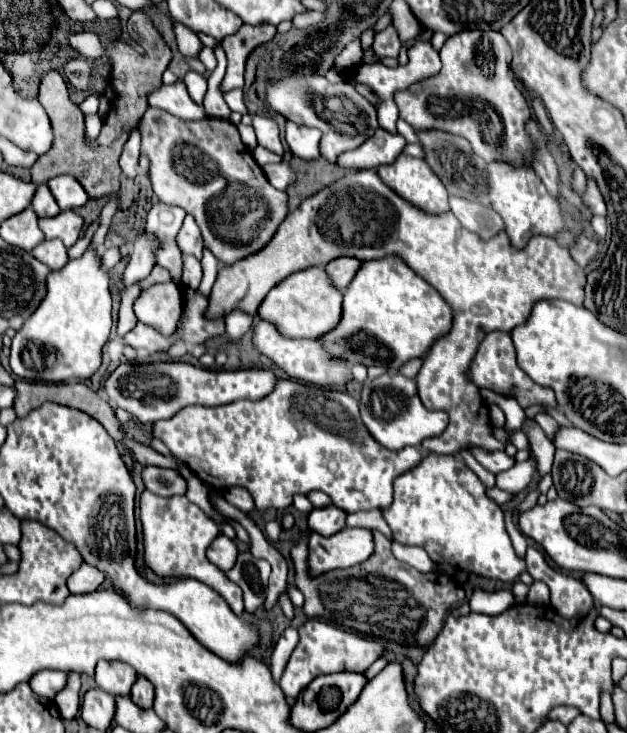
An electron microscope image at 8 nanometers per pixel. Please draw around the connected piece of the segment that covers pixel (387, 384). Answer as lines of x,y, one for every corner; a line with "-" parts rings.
384,373
374,381
366,381
360,399
360,415
372,437
388,449
420,447
424,439
442,435
448,425
448,415
444,411
430,411
422,405
416,389
416,379
404,377
400,373

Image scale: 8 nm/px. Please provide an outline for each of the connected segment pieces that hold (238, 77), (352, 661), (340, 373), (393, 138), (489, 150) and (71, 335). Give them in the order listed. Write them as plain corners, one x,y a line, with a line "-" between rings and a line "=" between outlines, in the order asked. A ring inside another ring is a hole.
242,25
236,35
222,39
222,47
228,57
228,71
222,81
222,89
234,89
244,85
244,63
250,51
270,41
276,35
276,27
272,25
=
308,619
298,631
300,631
300,643
290,655
280,679
280,687
286,693
286,697
298,697
300,691
304,691
304,687
308,687
318,675
336,673
336,671
364,673
378,657
384,655
384,643
380,639
366,637
356,631
338,629
320,619
=
258,321
254,327
254,345
260,353
270,357
278,367
282,367
290,379
318,383
318,385
346,385
352,381
352,365
344,359
332,357
326,349
322,339
292,339
284,337
276,325
268,321
=
382,127
372,135
372,139
368,139
368,143
360,145
356,151
346,151
344,155
340,155
338,165
340,167
348,167
348,169
376,169
380,165
392,163
406,147
406,139
400,133
388,133
=
460,31
444,43
442,51
442,71
430,79
424,79
420,83
414,83
408,91
400,91
394,95
394,101
400,109
400,117
412,125
416,131
444,131
450,135
460,135
464,137
470,145
472,151
482,157
486,163
492,161
502,161
512,167
524,167
532,165
532,159
536,155
536,145
532,137
526,131
526,123
534,117
532,107
524,99
524,95
516,89
514,83
514,73
510,69
510,47
504,39
502,33
494,31
=
88,245
82,257
68,261
60,271
48,273
46,297
12,339
12,371
24,379
90,379
100,367
102,345
110,335
110,307
110,275
102,269
96,249
-
24,357
56,357
56,363
54,367
46,365
40,373
34,367
28,367

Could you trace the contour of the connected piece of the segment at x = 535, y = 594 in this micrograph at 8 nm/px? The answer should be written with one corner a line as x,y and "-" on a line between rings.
534,581
528,591
528,603
532,605
548,605
550,603
550,589
542,581

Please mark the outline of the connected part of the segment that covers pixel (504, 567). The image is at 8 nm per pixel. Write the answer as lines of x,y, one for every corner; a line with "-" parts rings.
428,453
422,461
394,479
394,501
382,511
386,523
392,529
392,537
404,545
418,545
426,549
434,563
448,563
454,569
468,569
476,575
498,579
502,583
512,583
524,569
526,563
516,557
512,541
504,527
504,513
488,495
484,483
476,473
456,455

